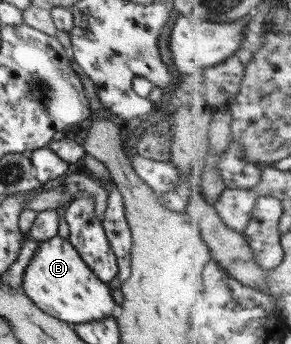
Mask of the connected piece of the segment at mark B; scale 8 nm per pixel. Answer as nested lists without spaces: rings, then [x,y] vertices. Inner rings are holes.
[[[57,235],[35,244],[22,274],[20,291],[46,315],[69,325],[104,319],[117,313],[118,306],[106,284],[90,271],[67,238]]]

